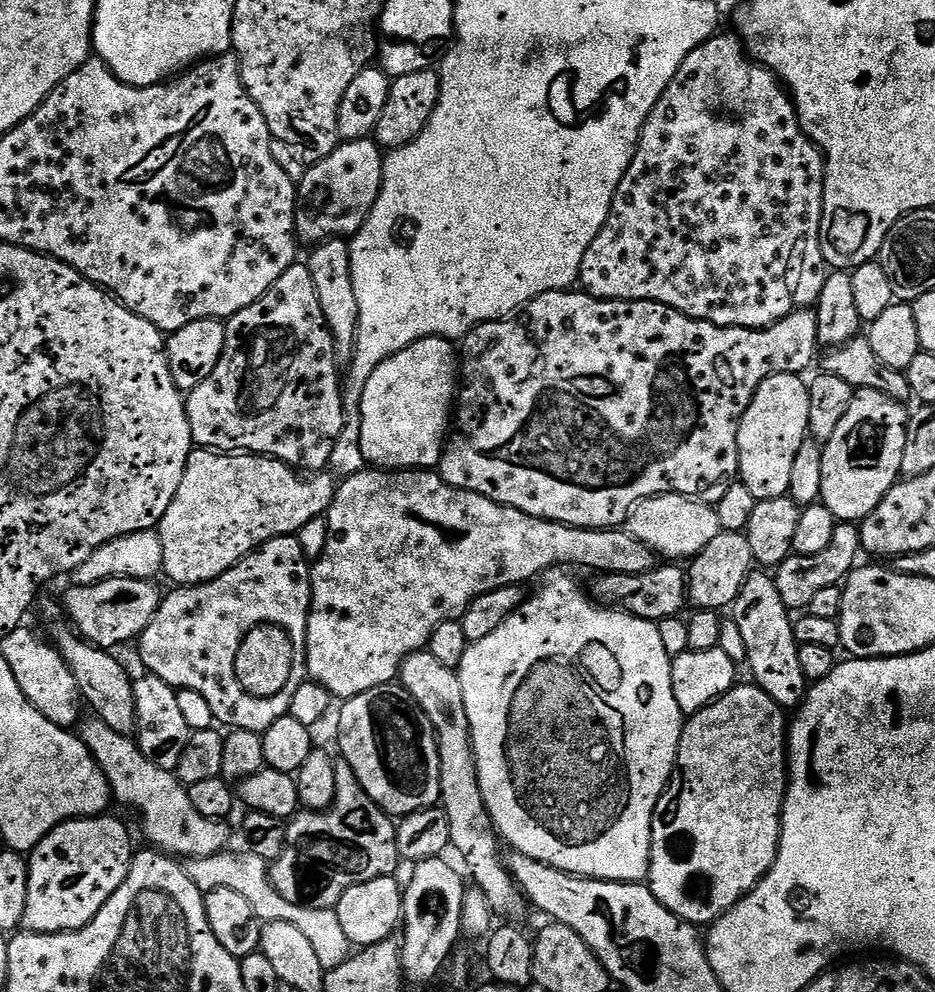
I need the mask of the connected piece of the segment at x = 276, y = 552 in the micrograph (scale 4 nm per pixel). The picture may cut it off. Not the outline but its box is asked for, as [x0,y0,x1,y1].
[138,536,312,734]

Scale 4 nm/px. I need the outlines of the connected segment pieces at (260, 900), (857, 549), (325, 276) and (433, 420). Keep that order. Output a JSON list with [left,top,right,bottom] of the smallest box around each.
[[183,850,352,971],[774,522,862,610],[306,238,358,362],[360,336,458,470]]

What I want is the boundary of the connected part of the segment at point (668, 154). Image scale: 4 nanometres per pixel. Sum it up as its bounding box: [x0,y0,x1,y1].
[578,35,830,328]

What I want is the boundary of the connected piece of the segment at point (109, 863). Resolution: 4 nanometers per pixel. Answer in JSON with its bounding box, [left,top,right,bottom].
[25,814,134,932]

